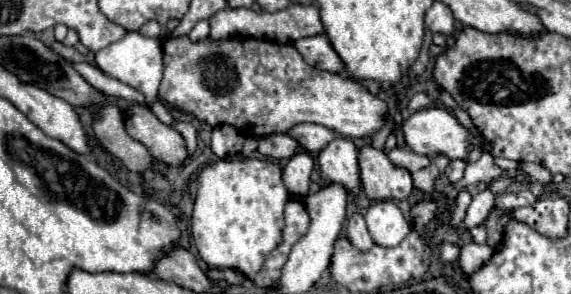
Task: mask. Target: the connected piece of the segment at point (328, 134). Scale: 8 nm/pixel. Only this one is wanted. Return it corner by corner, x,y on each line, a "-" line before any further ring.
314,123
296,125
296,127
292,127
292,131
288,135
292,135
310,153
320,153
330,141
336,139
336,133
332,129
326,129
322,125
314,125

